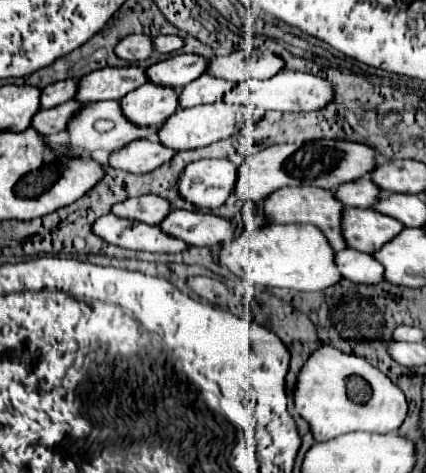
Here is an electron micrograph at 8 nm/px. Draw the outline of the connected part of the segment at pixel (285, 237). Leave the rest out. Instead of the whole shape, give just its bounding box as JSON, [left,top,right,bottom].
[222,223,342,291]

